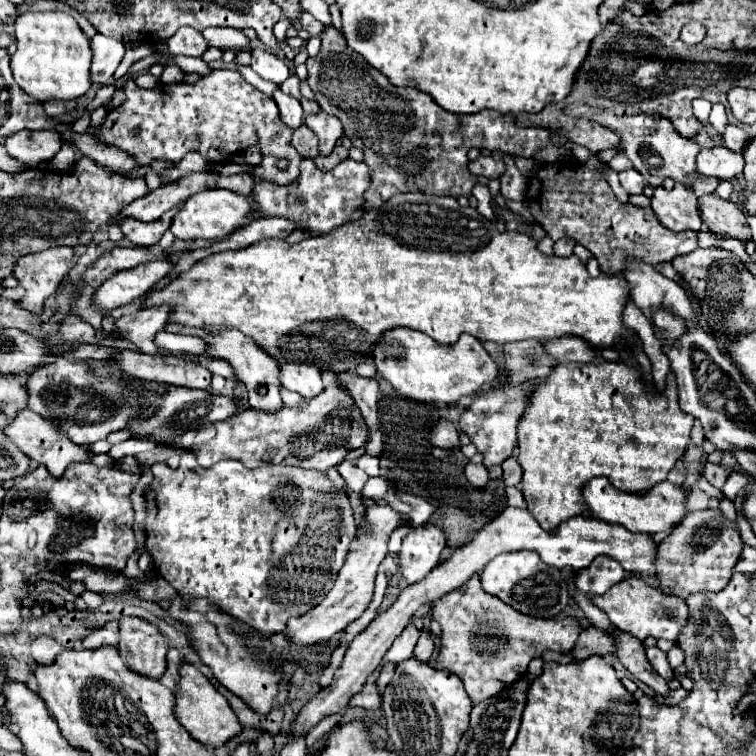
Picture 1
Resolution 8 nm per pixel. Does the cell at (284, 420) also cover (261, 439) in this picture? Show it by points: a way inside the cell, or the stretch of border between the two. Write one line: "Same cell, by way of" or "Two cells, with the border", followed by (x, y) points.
Same cell, by way of (280, 437)

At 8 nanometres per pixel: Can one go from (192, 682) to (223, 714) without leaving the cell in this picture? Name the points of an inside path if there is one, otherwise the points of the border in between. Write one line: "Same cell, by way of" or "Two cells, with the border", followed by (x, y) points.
Same cell, by way of (199, 695), (219, 713)

